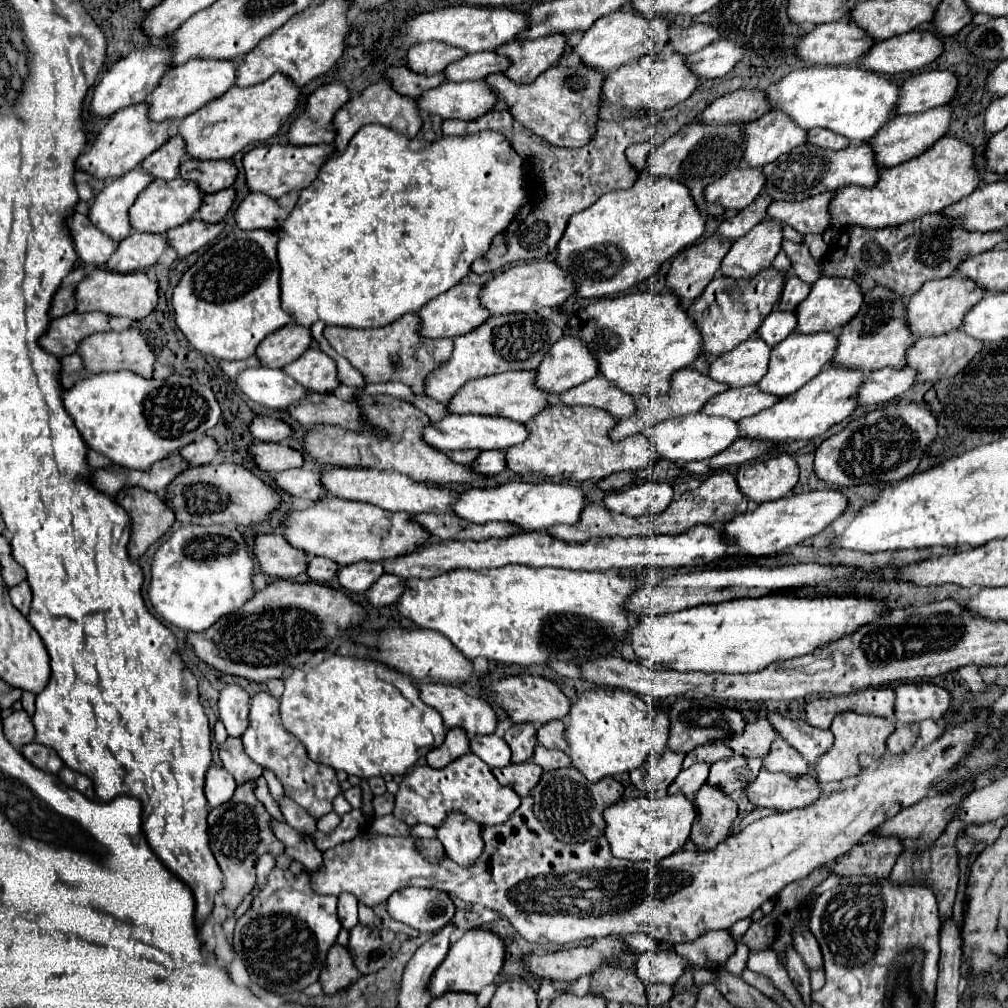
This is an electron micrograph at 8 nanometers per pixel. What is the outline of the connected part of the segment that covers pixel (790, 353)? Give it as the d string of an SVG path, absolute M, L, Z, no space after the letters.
M833 330L817 332L817 334L791 332L783 342L773 346L769 372L757 386L769 394L779 396L779 398L789 396L789 394L797 392L801 386L805 386L811 378L815 378L825 366L831 366L835 350L837 350L837 334Z

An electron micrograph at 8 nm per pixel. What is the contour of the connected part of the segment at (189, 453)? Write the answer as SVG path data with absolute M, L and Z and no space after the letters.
M201 436L197 442L191 442L181 450L187 462L191 464L211 464L219 454L219 444L211 436Z

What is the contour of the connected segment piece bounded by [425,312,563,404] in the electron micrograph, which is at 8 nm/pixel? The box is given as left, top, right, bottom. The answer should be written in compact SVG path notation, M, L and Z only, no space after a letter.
M539 312L491 316L477 330L457 336L453 340L455 348L451 358L447 360L447 364L439 366L435 374L429 374L425 382L427 396L447 404L457 394L457 390L465 386L465 382L469 380L507 372L507 370L535 370L561 334L563 330L555 322L545 320Z

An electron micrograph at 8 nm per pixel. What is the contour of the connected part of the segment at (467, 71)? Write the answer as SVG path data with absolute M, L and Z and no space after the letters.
M477 52L467 54L465 58L449 64L445 68L445 76L451 82L465 82L465 80L481 80L495 72L505 72L511 66L509 58L497 52Z

